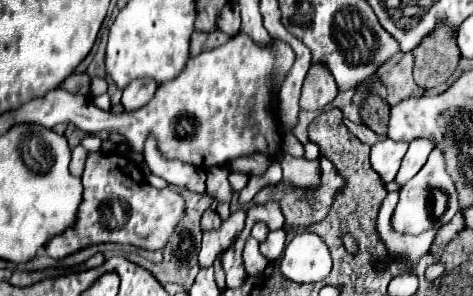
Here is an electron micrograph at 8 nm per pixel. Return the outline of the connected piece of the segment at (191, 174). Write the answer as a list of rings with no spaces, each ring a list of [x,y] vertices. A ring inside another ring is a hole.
[[[149,139],[145,143],[145,163],[147,163],[147,167],[151,169],[153,175],[165,179],[173,187],[177,187],[181,191],[205,193],[207,173],[197,169],[197,167],[191,167],[187,163],[181,163],[181,161],[163,159],[161,153],[157,151],[157,145],[153,143],[153,139]]]

